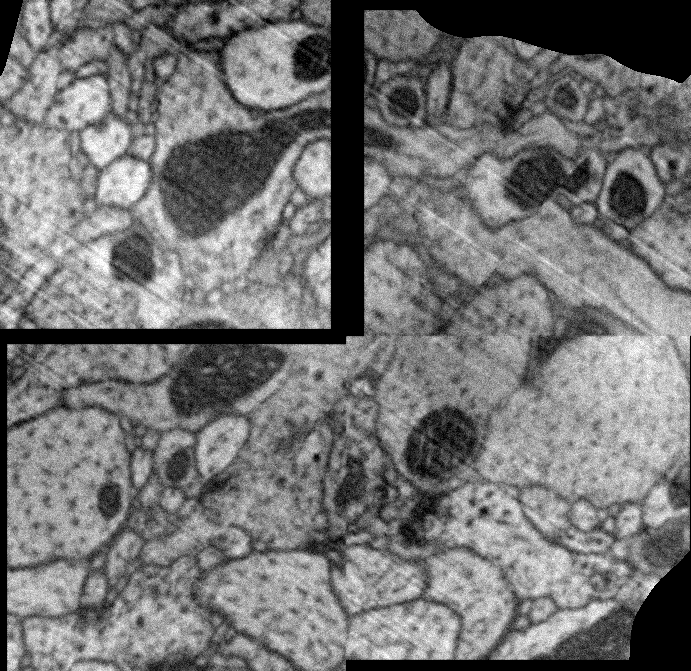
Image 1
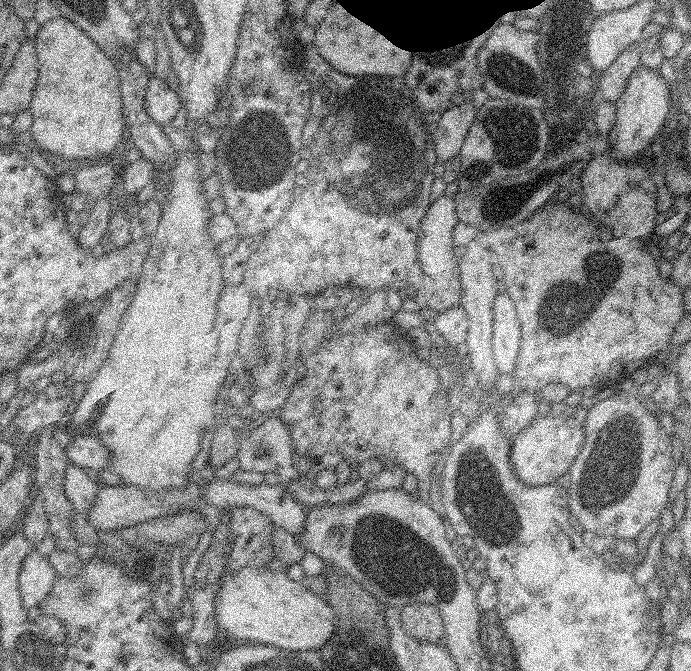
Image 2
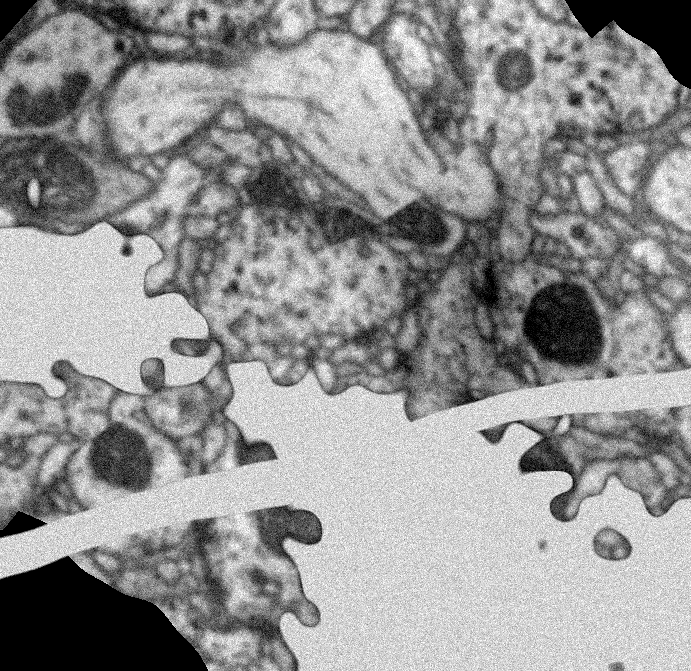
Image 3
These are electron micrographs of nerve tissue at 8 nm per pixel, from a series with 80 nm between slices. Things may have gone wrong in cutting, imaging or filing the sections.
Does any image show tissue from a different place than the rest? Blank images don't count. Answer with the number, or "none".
1

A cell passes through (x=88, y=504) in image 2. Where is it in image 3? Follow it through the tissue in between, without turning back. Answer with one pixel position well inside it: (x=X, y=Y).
(x=330, y=0)

